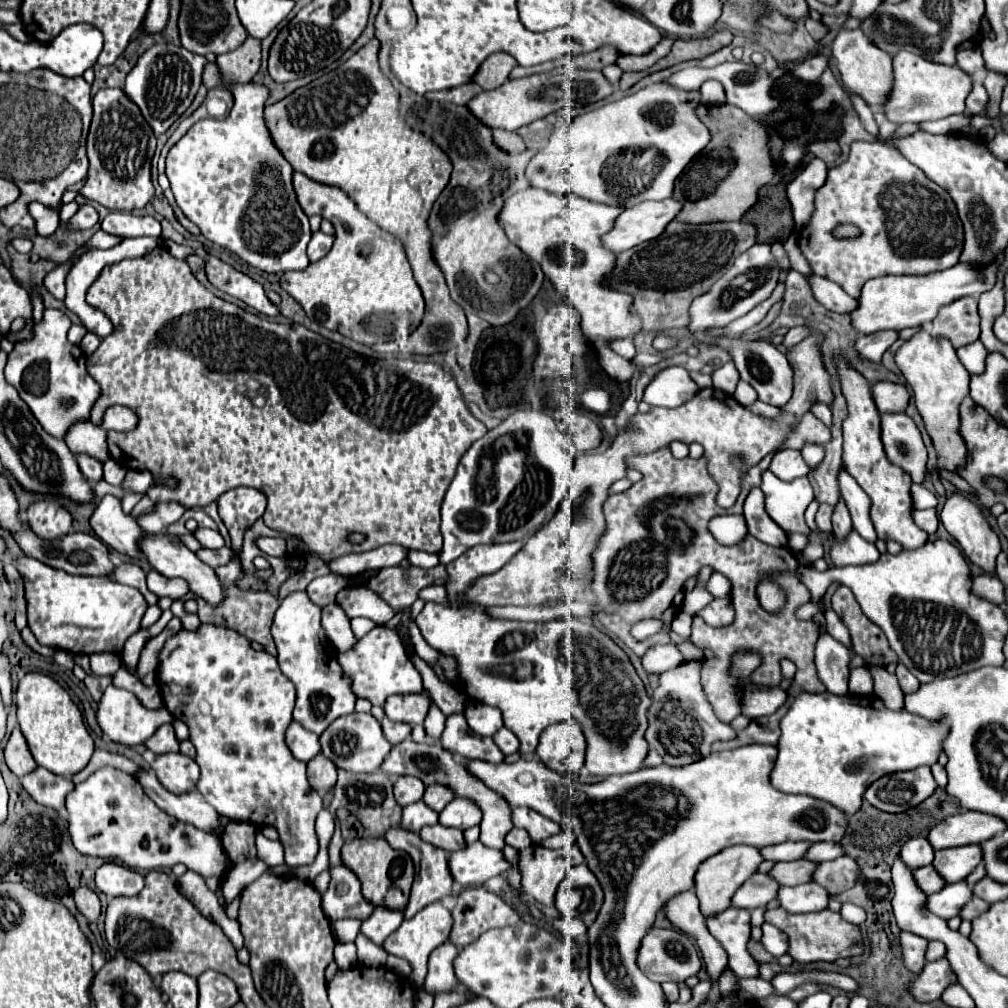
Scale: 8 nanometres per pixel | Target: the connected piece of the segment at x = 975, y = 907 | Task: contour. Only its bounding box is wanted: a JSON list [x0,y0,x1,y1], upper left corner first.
[960,898,988,920]

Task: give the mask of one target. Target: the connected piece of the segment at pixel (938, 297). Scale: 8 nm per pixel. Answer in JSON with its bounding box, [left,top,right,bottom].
[850,262,998,334]

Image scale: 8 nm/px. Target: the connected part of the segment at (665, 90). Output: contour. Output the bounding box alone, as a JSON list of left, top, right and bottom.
[526,82,710,208]

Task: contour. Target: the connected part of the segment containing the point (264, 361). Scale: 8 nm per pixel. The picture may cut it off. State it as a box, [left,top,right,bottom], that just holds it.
[86,246,488,560]

